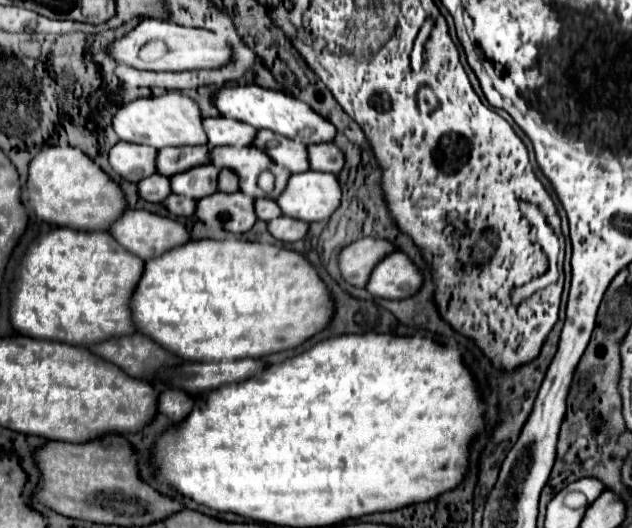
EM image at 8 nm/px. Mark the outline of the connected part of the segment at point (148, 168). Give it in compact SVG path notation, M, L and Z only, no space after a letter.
M117 142L109 152L109 164L123 180L139 182L155 172L155 154L151 146Z

